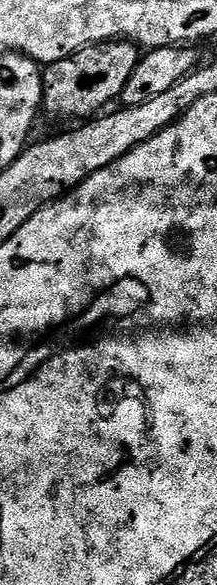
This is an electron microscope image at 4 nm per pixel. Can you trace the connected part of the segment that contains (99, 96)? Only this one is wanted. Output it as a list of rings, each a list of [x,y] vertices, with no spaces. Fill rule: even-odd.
[[[110,39],[64,55],[59,61],[44,68],[44,110],[49,110],[53,115],[62,115],[65,119],[77,119],[73,121],[85,121],[96,116],[102,109],[110,106],[108,103],[112,99],[121,99],[126,94],[128,79],[142,56],[138,44],[132,39]]]

